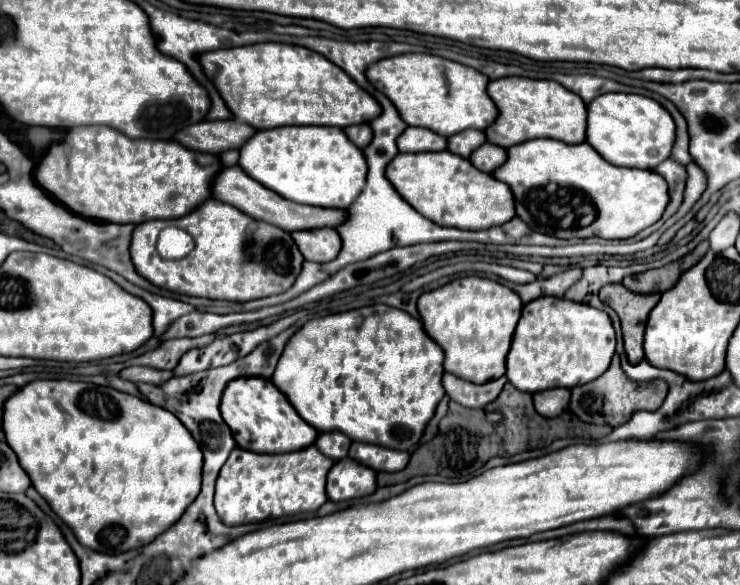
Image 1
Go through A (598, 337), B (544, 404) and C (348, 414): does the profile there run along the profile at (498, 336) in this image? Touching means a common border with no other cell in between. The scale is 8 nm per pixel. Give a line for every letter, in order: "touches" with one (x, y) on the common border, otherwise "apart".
A: touches (511, 339)
B: apart
C: touches (435, 343)

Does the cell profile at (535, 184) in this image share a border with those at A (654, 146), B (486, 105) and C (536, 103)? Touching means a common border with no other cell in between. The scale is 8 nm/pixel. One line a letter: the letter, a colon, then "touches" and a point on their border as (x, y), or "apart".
A: touches (612, 163)
B: apart
C: touches (547, 137)

